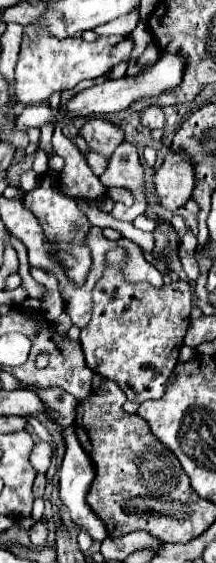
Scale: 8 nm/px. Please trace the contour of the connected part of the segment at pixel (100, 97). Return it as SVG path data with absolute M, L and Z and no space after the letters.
M165 53L151 69L145 69L137 77L109 79L109 81L105 81L101 85L95 85L91 89L81 91L75 99L71 99L65 107L61 107L61 111L67 111L67 115L81 115L81 117L87 117L91 113L117 113L117 111L125 111L135 101L141 101L145 97L159 97L159 95L179 87L181 81L183 81L183 75L185 75L185 63L187 63L187 57Z

